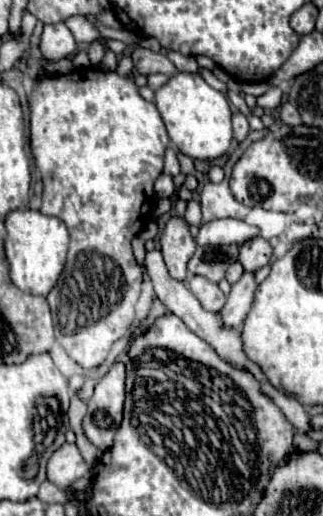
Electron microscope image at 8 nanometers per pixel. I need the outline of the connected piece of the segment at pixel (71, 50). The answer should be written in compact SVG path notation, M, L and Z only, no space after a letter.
M65 23L45 25L39 47L47 61L59 61L59 59L65 59L77 53L75 37Z

